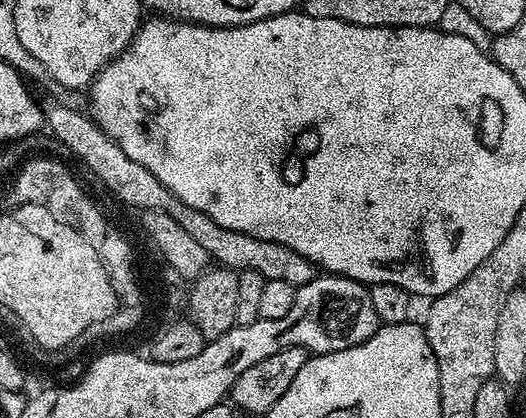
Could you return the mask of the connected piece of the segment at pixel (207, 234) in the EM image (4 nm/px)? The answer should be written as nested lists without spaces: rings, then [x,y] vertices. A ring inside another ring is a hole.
[[[51,101],[44,110],[44,122],[50,130],[123,202],[126,206],[131,206],[134,210],[142,210],[141,212],[149,212],[152,210],[161,210],[168,216],[172,216],[188,236],[198,241],[199,245],[204,247],[210,258],[217,264],[236,271],[254,271],[260,272],[262,276],[268,279],[281,279],[292,284],[294,287],[300,287],[308,284],[312,279],[318,276],[318,269],[313,262],[307,260],[306,257],[300,256],[298,252],[292,249],[276,244],[275,241],[260,240],[259,237],[248,236],[247,233],[234,232],[231,229],[224,228],[220,224],[216,224],[210,216],[206,216],[199,209],[186,205],[179,197],[172,192],[168,192],[168,188],[164,188],[164,184],[160,184],[160,180],[156,180],[156,176],[152,176],[152,172],[148,172],[148,168],[144,168],[142,164],[136,164],[136,160],[132,160],[128,156],[124,156],[124,152],[116,145],[106,133],[95,125],[92,118],[85,113],[77,114],[73,110],[73,105],[63,104]]]

